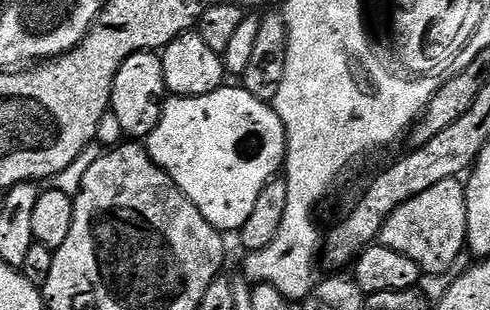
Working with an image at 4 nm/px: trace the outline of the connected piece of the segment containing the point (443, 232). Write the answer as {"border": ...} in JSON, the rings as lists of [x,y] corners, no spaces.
{"border":[[[458,179],[437,182],[437,186],[429,186],[425,194],[417,194],[417,198],[399,204],[385,222],[381,244],[413,258],[424,273],[439,276],[449,271],[458,262],[459,255],[464,255],[467,246],[466,187]]]}

